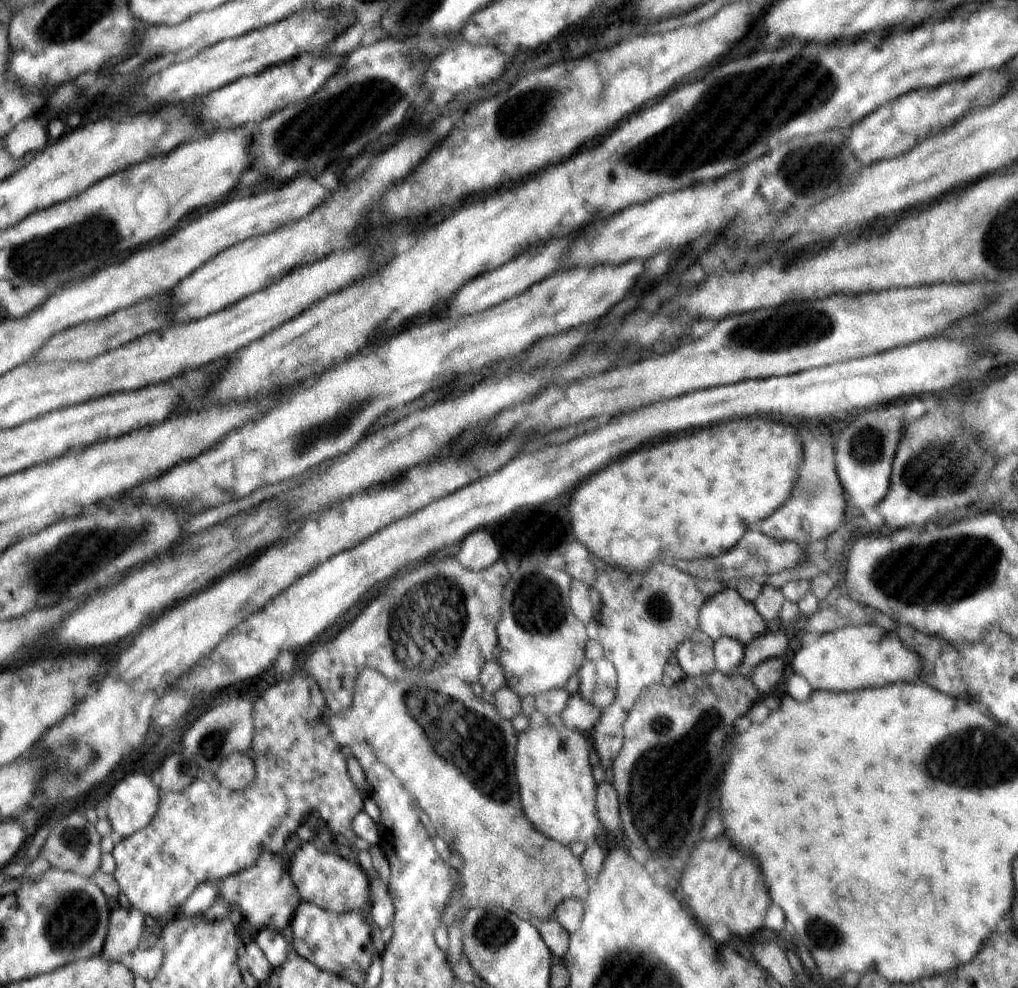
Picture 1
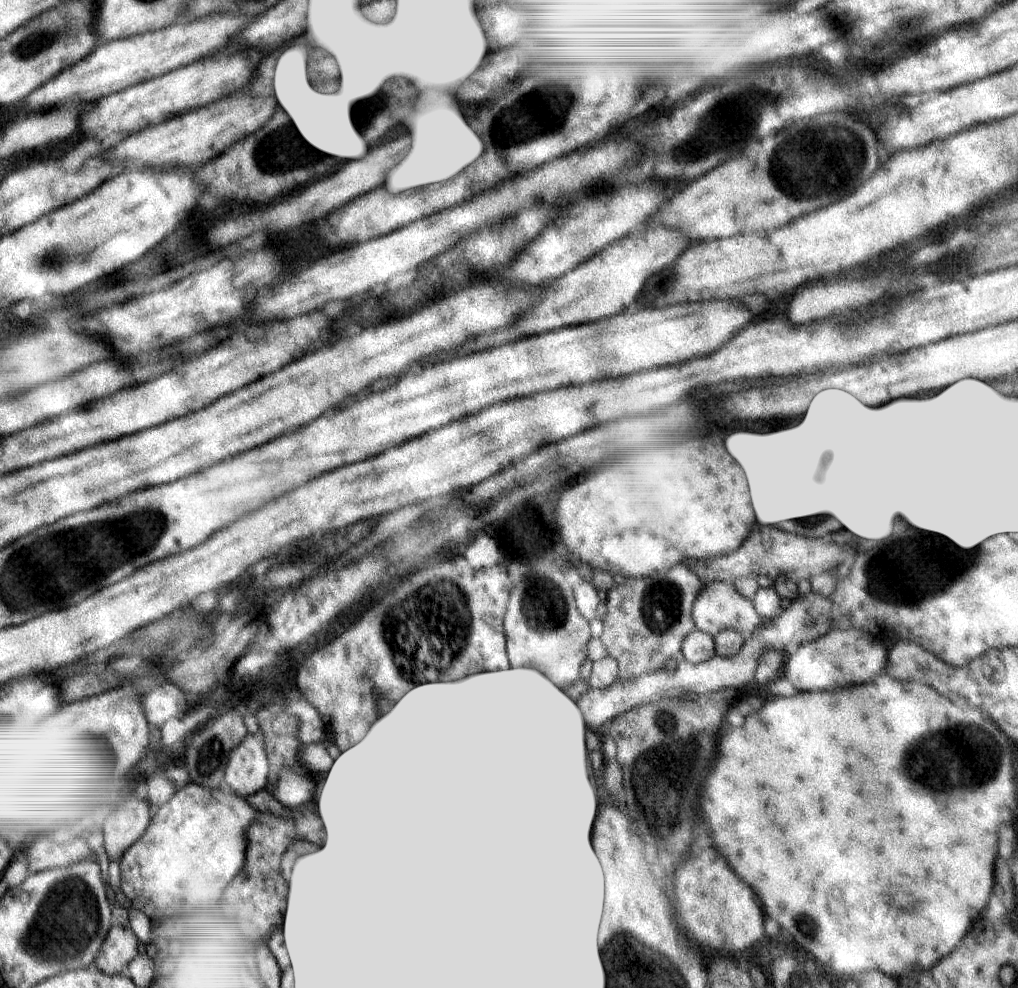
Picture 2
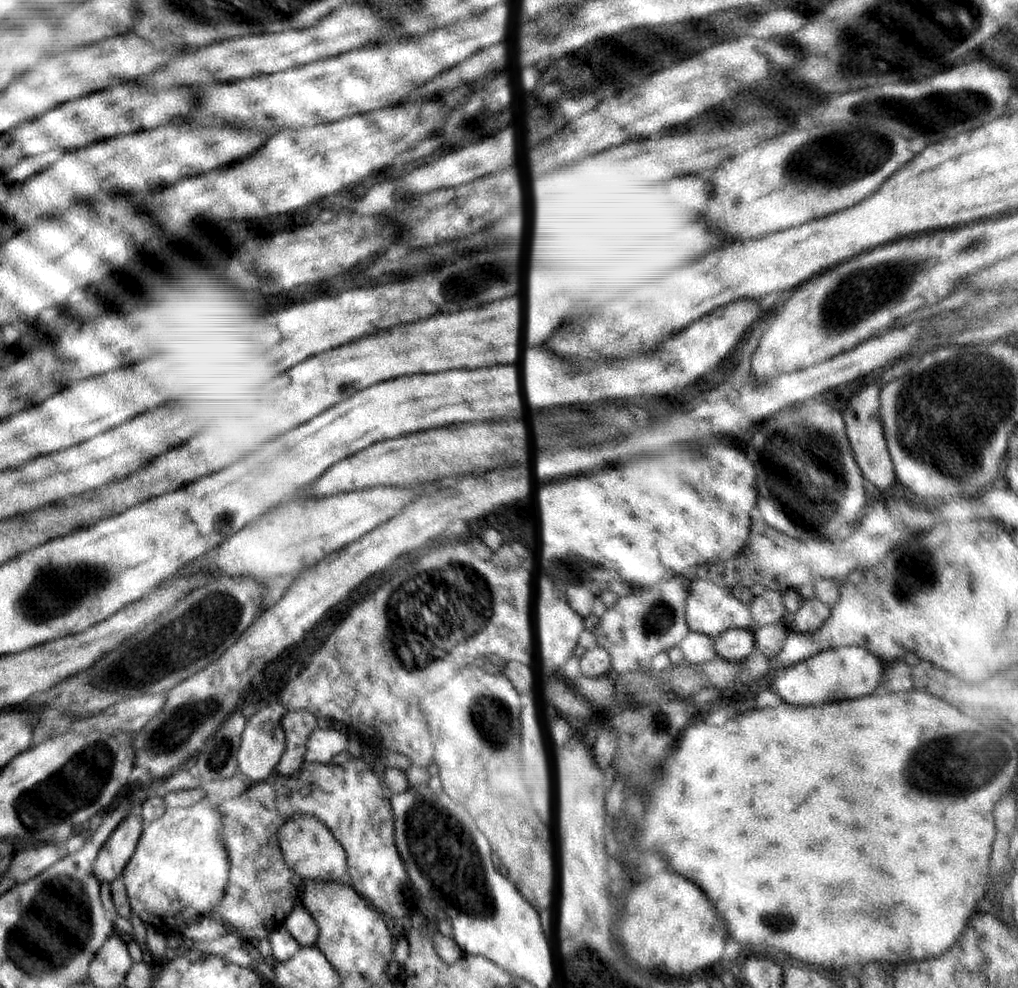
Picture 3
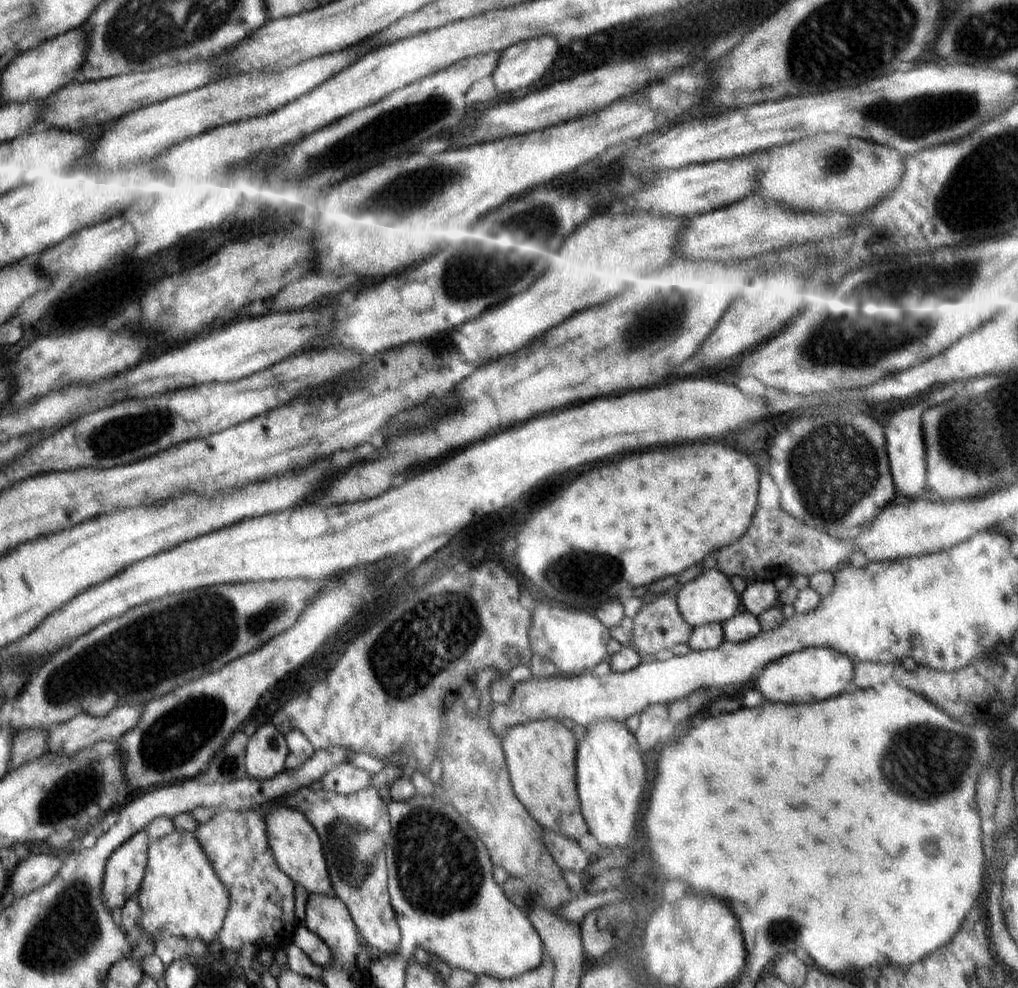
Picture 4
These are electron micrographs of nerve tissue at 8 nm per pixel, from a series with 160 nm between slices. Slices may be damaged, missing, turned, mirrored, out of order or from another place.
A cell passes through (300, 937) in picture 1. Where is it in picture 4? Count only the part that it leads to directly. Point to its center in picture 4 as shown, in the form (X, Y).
(349, 979)

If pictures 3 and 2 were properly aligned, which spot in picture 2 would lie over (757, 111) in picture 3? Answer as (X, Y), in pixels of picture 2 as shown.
(749, 106)

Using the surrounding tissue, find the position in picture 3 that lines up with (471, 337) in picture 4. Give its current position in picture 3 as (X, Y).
(466, 341)

